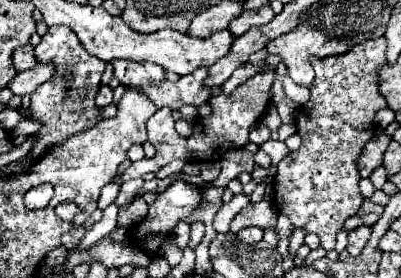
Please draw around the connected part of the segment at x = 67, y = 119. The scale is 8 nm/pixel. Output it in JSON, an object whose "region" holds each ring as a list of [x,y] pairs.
{"region":[[[49,27],[47,33],[41,37],[41,43],[35,47],[35,57],[39,63],[53,61],[57,65],[57,75],[51,79],[49,85],[41,85],[33,95],[31,95],[31,115],[33,119],[41,121],[41,137],[37,139],[31,155],[33,159],[39,159],[51,145],[65,141],[69,135],[83,131],[85,127],[91,127],[93,123],[101,121],[99,109],[95,105],[95,95],[101,85],[101,75],[105,69],[105,63],[99,61],[97,57],[92,56],[83,49],[79,43],[77,35],[65,27]]]}

